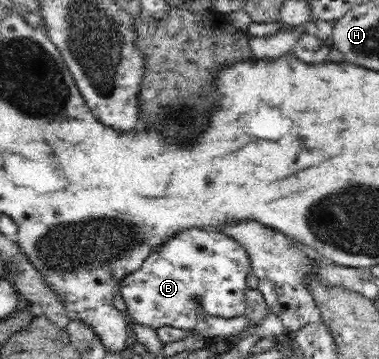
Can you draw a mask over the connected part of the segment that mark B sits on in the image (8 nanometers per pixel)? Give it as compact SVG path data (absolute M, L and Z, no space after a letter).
M212 228L178 231L155 248L140 270L121 282L121 295L131 320L154 327L195 330L199 308L209 315L230 318L245 314L246 278L252 270L248 252L232 237Z

